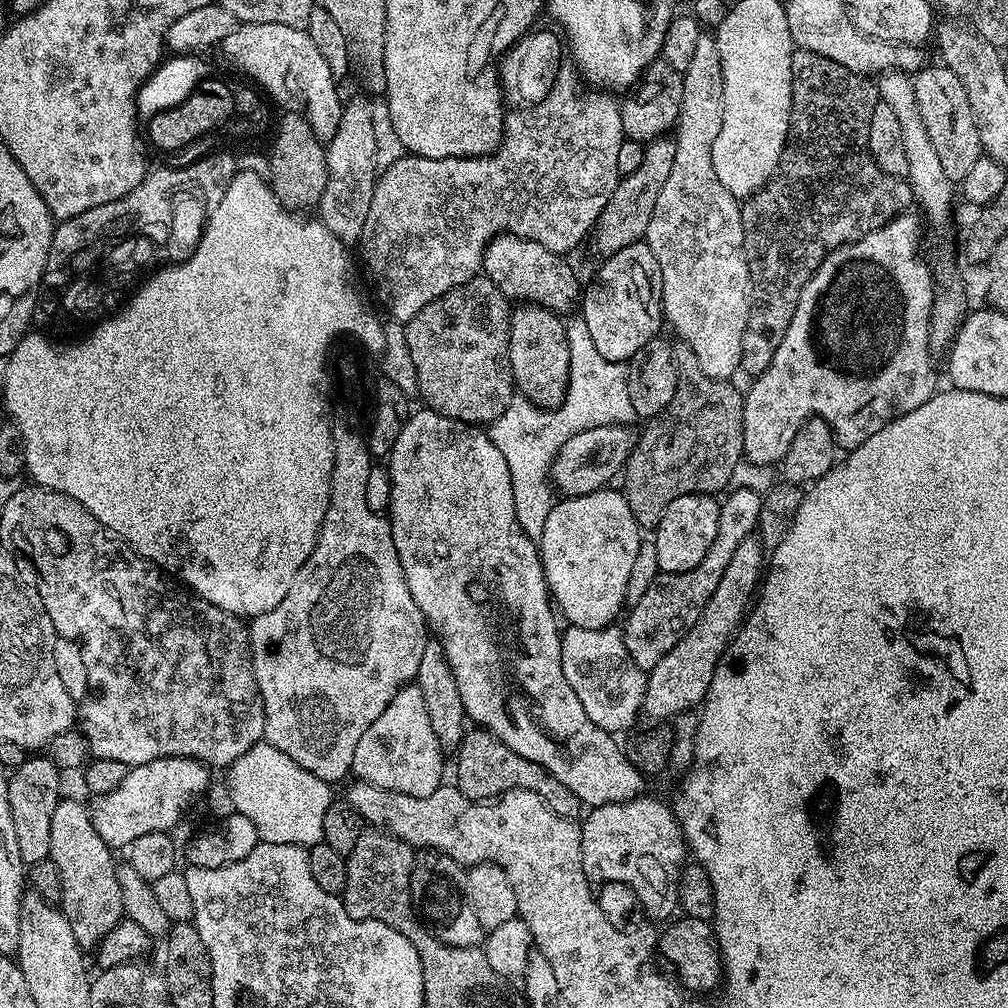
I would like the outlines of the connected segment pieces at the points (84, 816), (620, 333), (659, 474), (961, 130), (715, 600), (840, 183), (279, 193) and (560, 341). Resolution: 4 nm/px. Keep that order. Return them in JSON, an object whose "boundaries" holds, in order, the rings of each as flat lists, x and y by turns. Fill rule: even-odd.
{"boundaries":[[[61,799,60,807,50,818,50,858,58,866,58,878,62,878,62,892,68,888,117,888,118,878,113,849,102,840,91,821,89,805,80,800]],[[641,242,618,250,618,254,607,257,601,264,604,265,597,270,596,277,583,289,582,315,586,330,590,330,590,342,594,342,594,350,598,350,598,354,602,354,602,358,610,362,624,364,631,360,634,354,638,354,638,350,642,350,646,342,657,339,659,332,656,331,659,330,660,324,662,325,658,258,654,258,654,250,650,250,648,243]],[[682,342,672,344,672,353,674,354,674,366,678,374,678,386,674,390,674,398,670,398,670,406,666,406,666,410,662,410,657,416,651,417,647,421,648,424,644,428,644,433,639,433,638,439,633,443,632,453,628,455,628,461,624,464,622,473,622,491,626,502,630,506,630,510,634,514,634,518,640,524,641,529,654,530,658,526,658,522,662,518,662,514,666,510,666,506,670,506,670,502,674,502,674,498,682,498,686,494,720,494,731,485,731,475,734,468,742,460,744,439,742,438,742,410,744,409,744,397,729,384,728,380,719,380,718,378,710,378,710,374,706,374,706,370,702,370,702,366,698,366,698,358,694,358,694,350,690,350,690,346,686,346]],[[925,66,915,73,914,94,918,98,918,110,922,110,922,122,926,122,926,134,930,134,934,150,938,150,938,162,942,162,942,170,946,170,952,181,959,182,966,178,966,173,974,167,974,162,978,162,982,151,966,86,950,69,937,67]],[[755,535,747,536,734,550,730,563,718,581,710,602,702,610,698,622,682,637,661,660,647,673,648,685,644,691,643,715,649,716,652,722,668,722,671,716,684,712,687,708,695,709,708,693,710,682,718,662,728,651,732,637,736,635,746,619,746,613,758,592,762,573,766,568,766,548]],[[805,48,793,51,792,121,784,153,767,184,747,197,740,209,744,223,744,255,748,258,748,277,752,279,752,305,742,334,740,367,753,378,766,370,774,358,774,350,778,350,786,326,790,326,790,318,794,318,802,286,806,286,821,262,844,244,886,226,895,216,913,207,912,187,907,179,883,172,868,149,870,118,874,118,877,103,878,88,869,77,846,70,846,66]],[[288,110,283,113,280,125,276,128,276,137,272,140,272,152,267,153,270,174,267,179,272,186,272,193,278,198,278,202,283,208,289,210,304,210,300,208,315,209,322,198,322,190,326,190,326,178,328,177,328,167,326,166,325,145,316,137,314,130,310,126,307,116,296,110]],[[527,302,513,307,509,318,509,358,515,391,523,399,535,404,537,408,557,408,564,401,570,378,570,350,565,321,557,313,543,308,541,304]]]}

